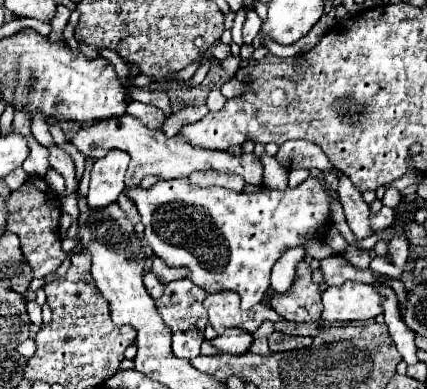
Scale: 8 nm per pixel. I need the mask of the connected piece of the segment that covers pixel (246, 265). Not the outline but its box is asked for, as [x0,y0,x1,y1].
[128,173,338,309]

